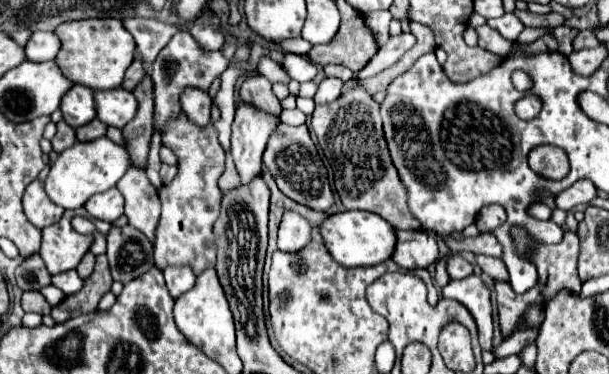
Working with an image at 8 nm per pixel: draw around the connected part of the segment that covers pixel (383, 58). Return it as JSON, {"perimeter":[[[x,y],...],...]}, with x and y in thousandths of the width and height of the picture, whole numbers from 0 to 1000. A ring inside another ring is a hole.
{"perimeter":[[[658,88],[652,99],[639,99],[639,110],[622,131],[622,142],[612,152],[612,163],[603,168],[603,179],[596,190],[586,195],[586,211],[603,211],[612,206],[619,195],[626,195],[629,184],[642,179],[645,168],[652,168],[658,158],[658,147],[665,136],[672,136],[681,120],[681,94],[678,88]]]}

